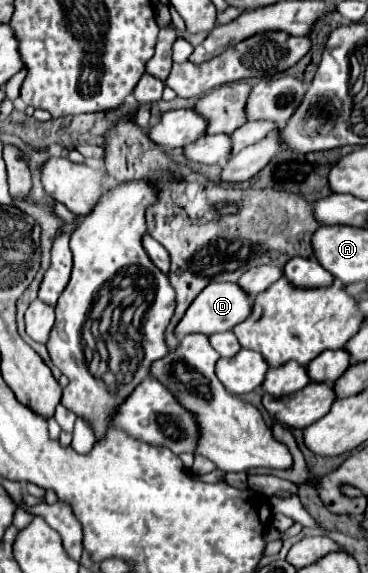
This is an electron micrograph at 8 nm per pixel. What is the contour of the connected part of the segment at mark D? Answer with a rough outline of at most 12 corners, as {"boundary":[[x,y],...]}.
{"boundary":[[210,282],[176,326],[178,338],[228,332],[252,312],[236,282]]}

